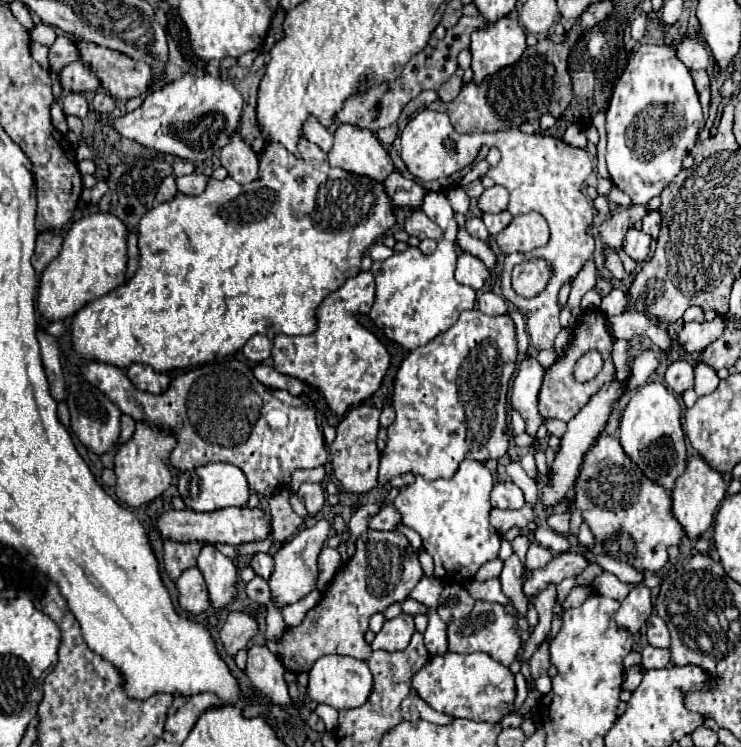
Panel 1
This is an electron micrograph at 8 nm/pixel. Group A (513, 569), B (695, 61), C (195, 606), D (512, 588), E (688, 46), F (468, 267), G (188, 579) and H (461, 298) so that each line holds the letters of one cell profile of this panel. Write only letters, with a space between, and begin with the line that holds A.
A D
B E
C G
F
H

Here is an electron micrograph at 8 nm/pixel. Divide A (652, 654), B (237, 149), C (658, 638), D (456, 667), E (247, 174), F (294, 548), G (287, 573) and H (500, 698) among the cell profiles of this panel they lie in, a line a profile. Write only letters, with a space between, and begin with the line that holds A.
A
B E
C
D H
F G

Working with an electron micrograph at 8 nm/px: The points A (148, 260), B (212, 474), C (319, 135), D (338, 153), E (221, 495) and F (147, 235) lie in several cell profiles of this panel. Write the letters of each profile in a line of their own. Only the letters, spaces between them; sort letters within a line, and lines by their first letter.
A F
B E
C
D

